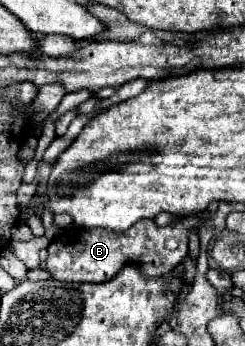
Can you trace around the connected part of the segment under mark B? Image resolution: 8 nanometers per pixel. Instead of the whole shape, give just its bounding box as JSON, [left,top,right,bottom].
[46,217,202,283]

